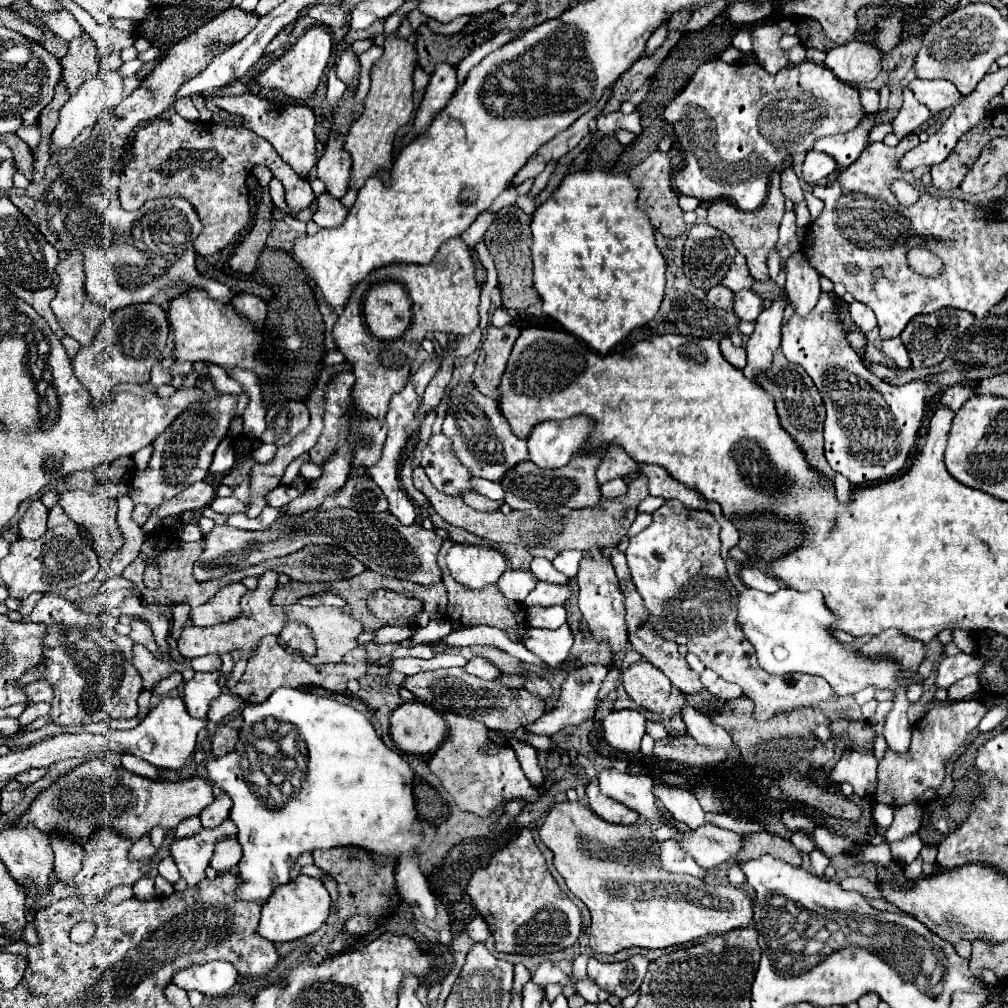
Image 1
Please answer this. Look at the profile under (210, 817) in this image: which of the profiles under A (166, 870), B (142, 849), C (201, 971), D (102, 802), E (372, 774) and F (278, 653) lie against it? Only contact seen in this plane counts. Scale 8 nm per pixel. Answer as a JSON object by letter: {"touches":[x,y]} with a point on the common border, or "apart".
{"A":"apart","B":"apart","C":"apart","D":{"touches":[206,805]},"E":{"touches":[231,802]},"F":"apart"}

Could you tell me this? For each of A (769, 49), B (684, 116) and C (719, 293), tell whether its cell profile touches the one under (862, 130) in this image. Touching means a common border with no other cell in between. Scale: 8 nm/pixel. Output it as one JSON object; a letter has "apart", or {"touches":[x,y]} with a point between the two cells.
{"A":"apart","B":{"touches":[831,135]},"C":"apart"}

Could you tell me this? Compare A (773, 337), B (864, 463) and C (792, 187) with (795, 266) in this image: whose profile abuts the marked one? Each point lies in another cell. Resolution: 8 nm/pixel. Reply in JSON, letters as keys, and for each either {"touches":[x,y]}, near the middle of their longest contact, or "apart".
{"A":{"touches":[786,294]},"B":{"touches":[811,309]},"C":"apart"}

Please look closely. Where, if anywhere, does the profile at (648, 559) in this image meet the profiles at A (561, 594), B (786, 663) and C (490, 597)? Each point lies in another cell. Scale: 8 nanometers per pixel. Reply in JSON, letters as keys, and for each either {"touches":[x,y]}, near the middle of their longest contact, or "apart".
{"A":"apart","B":{"touches":[766,670]},"C":"apart"}

